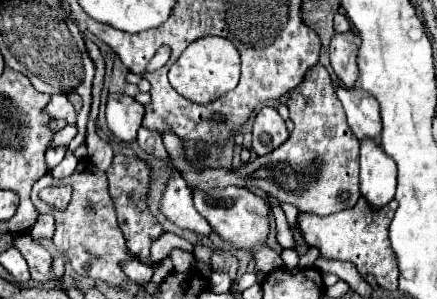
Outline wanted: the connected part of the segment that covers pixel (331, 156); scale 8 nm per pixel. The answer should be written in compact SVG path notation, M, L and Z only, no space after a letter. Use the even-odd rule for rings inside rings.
M320 63L316 67L312 67L312 69L308 69L306 75L304 75L304 81L292 91L292 97L288 101L288 109L290 109L290 119L294 121L292 137L284 145L274 149L272 153L268 153L264 157L254 157L252 161L244 163L238 169L230 169L228 171L228 169L198 167L198 165L190 163L188 157L186 157L182 141L174 133L162 135L164 147L170 153L174 167L182 173L184 181L188 183L190 191L196 191L196 189L200 189L200 191L222 189L222 187L228 187L228 185L260 187L262 191L274 195L282 203L290 203L298 211L306 211L308 215L332 215L332 213L344 211L346 207L354 207L356 201L360 199L360 189L358 189L358 139L354 137L350 127L346 127L346 115L342 111L342 105L338 103L336 93L334 93L332 79L330 79L328 71Z

